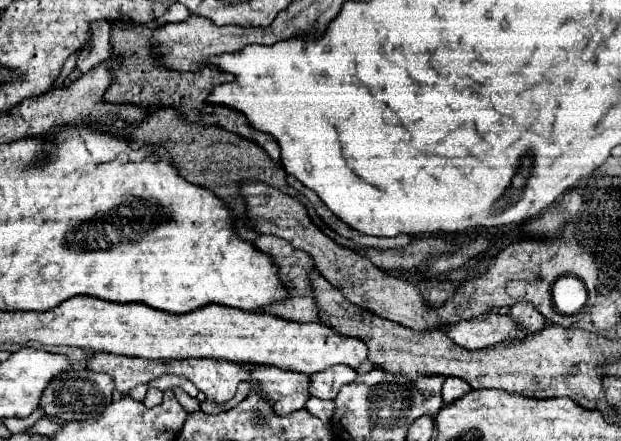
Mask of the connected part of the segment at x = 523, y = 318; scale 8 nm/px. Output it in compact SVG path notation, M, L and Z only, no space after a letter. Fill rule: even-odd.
M515 303L509 311L509 315L527 331L535 333L539 329L543 329L543 315L539 315L539 311L531 305L531 303Z

